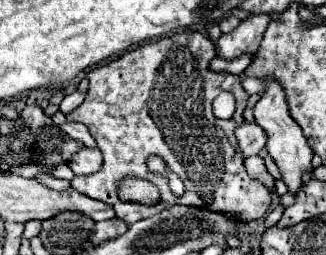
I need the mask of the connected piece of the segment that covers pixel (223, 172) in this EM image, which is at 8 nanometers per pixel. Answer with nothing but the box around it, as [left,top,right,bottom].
[66,30,274,224]

